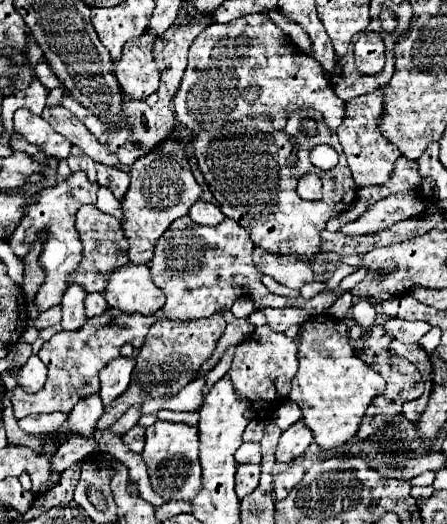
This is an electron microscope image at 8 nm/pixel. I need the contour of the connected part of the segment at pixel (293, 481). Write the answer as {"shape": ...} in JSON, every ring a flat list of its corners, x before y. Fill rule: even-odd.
{"shape":[[289,468,286,471,274,475,273,481,273,495,277,501,281,501,299,481,304,477,306,470]]}

